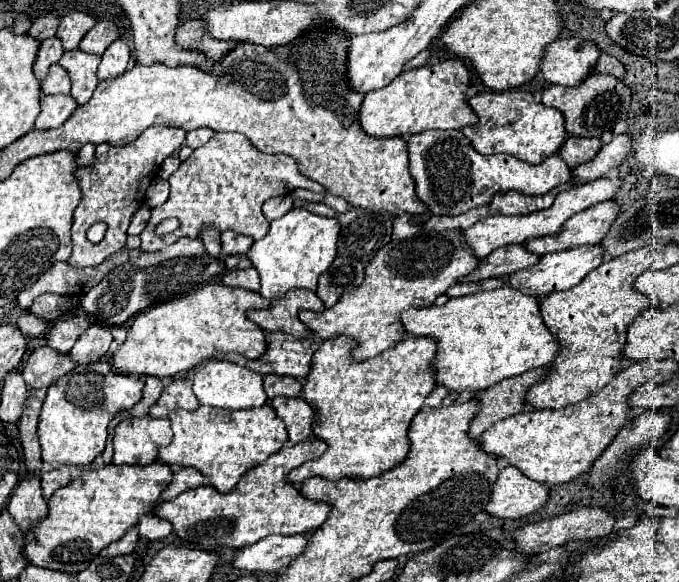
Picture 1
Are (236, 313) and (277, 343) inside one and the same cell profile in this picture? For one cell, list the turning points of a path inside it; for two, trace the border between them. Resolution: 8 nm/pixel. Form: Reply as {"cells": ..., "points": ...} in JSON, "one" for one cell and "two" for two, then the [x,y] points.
{"cells":"two","points":[[213,359],[215,355],[222,355],[230,352],[235,352],[243,354],[247,359],[256,360],[256,358],[259,358],[266,351],[265,333]]}

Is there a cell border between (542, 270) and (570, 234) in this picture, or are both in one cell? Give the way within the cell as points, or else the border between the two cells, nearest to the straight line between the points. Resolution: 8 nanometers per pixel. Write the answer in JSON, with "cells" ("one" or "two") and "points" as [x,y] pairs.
{"cells":"two","points":[[539,257],[544,256],[544,254],[549,254],[552,252],[561,252],[562,250],[569,250],[580,246],[599,245]]}

